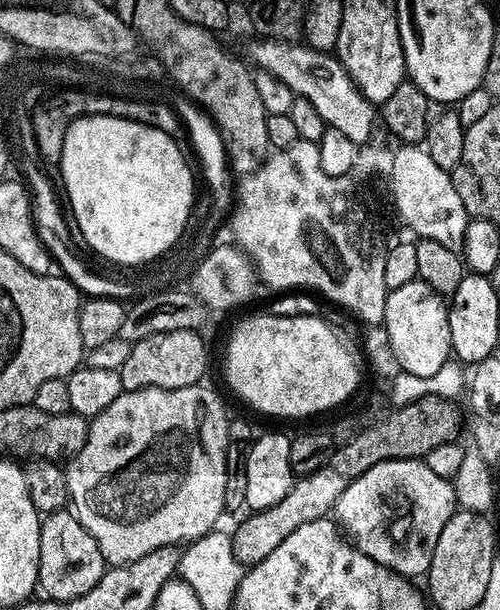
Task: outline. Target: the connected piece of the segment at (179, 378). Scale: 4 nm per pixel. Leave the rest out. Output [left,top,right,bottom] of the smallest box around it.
[119,330,207,391]

